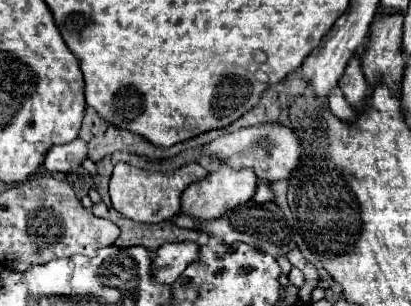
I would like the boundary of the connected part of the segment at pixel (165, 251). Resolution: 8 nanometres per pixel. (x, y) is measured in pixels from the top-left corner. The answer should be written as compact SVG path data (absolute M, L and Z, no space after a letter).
M179 242L179 244L163 244L151 266L151 276L159 284L173 284L181 272L195 262L199 256L199 244L195 242Z

